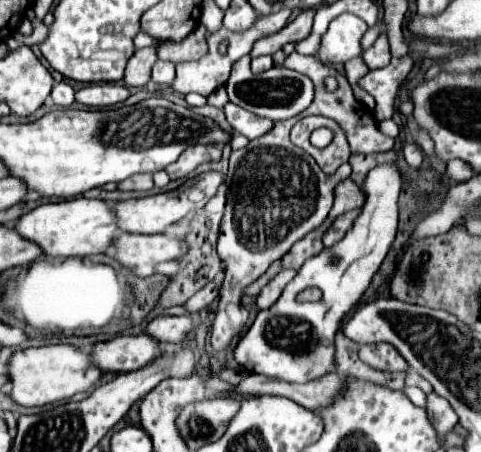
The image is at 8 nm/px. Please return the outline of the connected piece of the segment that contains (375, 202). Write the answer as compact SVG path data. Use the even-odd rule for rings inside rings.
M376 165L374 169L368 171L368 175L364 177L364 181L360 185L360 189L364 193L364 203L362 203L360 213L354 219L352 227L348 229L348 233L336 245L326 247L316 257L310 257L308 261L304 261L298 275L282 291L280 299L270 309L260 311L256 315L254 323L248 327L248 331L238 341L238 345L234 349L234 361L244 371L262 373L266 377L284 379L288 383L294 383L294 381L306 383L306 381L312 381L316 377L322 377L322 375L334 371L334 335L340 329L344 317L352 311L352 307L358 303L358 299L368 289L374 273L382 265L382 261L396 237L398 195L400 195L400 187L402 187L400 179L402 177L400 177L400 171L396 169L396 165ZM306 287L318 287L322 291L322 301L320 303L296 303L296 295L300 291L304 291Z

